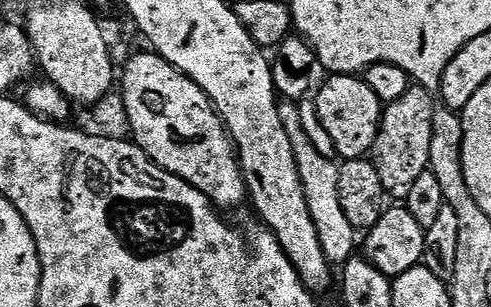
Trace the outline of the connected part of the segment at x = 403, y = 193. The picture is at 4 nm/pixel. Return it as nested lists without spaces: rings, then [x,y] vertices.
[[[412,87],[405,91],[405,95],[401,95],[401,99],[386,102],[375,140],[373,162],[383,184],[383,192],[388,198],[406,198],[413,183],[429,169],[433,127],[437,123],[434,100],[436,98],[428,90]]]

